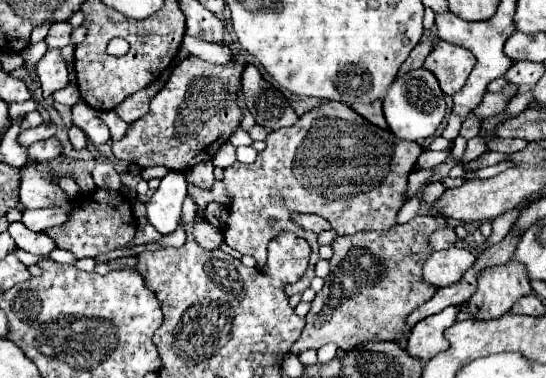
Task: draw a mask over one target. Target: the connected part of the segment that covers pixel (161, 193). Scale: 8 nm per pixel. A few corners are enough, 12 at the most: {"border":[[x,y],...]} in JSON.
{"border":[[170,170],[144,204],[162,234],[176,230],[186,198],[186,176]]}

